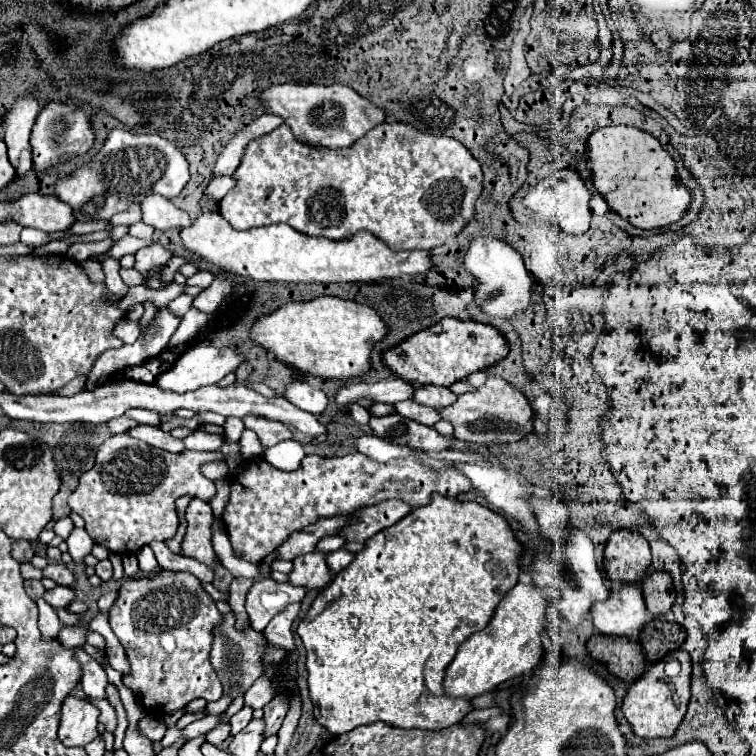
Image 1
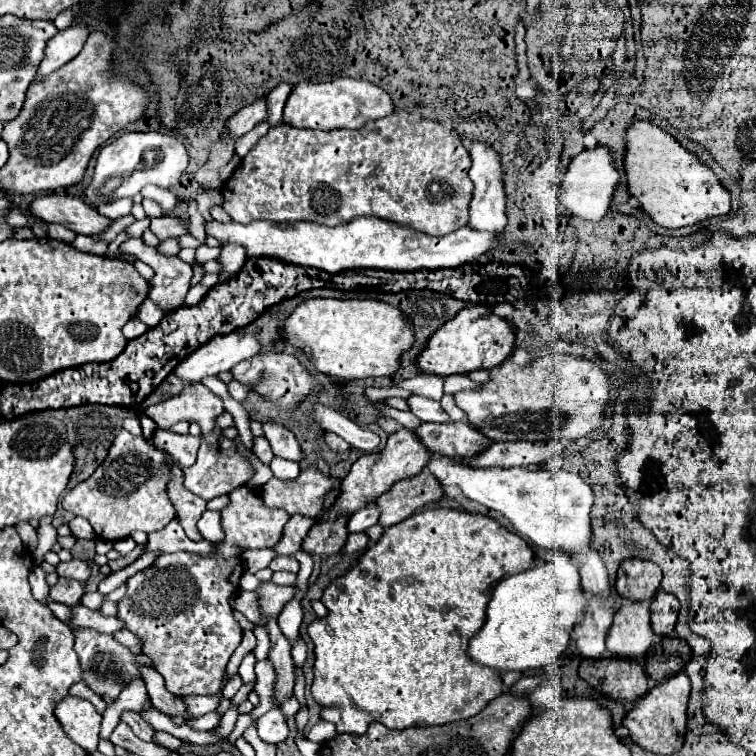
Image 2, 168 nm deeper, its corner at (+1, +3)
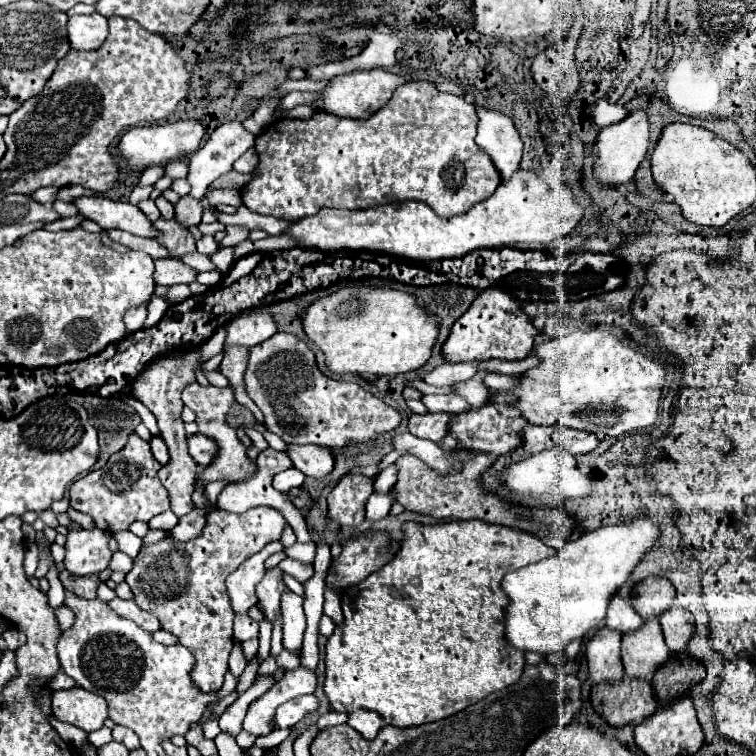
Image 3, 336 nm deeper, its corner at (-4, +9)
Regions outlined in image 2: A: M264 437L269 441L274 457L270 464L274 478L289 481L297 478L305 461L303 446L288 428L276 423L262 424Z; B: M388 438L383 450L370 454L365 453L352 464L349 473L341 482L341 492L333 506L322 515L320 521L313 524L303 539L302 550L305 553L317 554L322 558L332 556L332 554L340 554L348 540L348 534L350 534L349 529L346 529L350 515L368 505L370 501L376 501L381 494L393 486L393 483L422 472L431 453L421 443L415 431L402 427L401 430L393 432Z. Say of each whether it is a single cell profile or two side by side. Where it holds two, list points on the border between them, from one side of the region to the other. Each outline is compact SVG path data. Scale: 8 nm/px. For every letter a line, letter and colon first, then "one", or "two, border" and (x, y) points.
A: two, border (274, 456), (277, 455), (301, 464)
B: two, border (349, 515), (344, 512), (333, 520), (321, 520)

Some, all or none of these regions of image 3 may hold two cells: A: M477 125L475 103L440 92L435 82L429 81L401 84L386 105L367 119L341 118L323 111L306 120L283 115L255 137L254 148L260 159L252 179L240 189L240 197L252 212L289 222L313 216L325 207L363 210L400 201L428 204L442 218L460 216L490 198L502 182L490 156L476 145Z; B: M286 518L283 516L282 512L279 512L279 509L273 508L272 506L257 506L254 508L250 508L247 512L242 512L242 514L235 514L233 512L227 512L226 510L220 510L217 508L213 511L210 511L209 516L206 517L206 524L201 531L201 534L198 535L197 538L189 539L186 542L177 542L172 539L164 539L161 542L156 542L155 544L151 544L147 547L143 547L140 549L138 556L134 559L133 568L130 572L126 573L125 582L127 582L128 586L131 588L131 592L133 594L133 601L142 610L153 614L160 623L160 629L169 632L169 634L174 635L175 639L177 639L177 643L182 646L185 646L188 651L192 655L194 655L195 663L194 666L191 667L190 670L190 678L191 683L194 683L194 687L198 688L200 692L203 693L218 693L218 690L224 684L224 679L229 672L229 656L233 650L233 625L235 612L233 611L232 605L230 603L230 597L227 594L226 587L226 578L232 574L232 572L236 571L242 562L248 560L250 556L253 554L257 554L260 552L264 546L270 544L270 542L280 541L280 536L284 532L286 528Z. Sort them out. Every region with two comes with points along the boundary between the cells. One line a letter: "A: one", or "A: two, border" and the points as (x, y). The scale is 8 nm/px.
A: one
B: one

